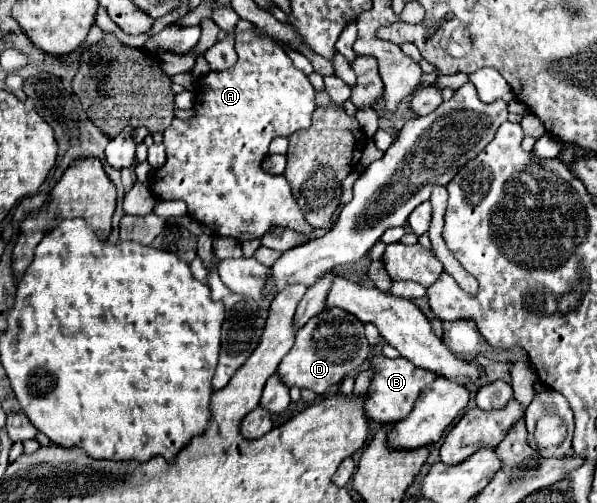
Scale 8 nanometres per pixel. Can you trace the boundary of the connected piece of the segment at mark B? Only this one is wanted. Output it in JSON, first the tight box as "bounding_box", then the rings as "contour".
{"bounding_box":[366,354,434,422],"contour":[[[376,354],[370,358],[370,368],[374,370],[374,376],[370,380],[370,394],[366,398],[366,416],[372,418],[374,422],[394,422],[394,420],[404,420],[406,414],[412,412],[414,402],[418,398],[418,392],[428,386],[434,380],[434,372],[424,370],[414,366],[406,358],[388,358],[384,354]]]}

